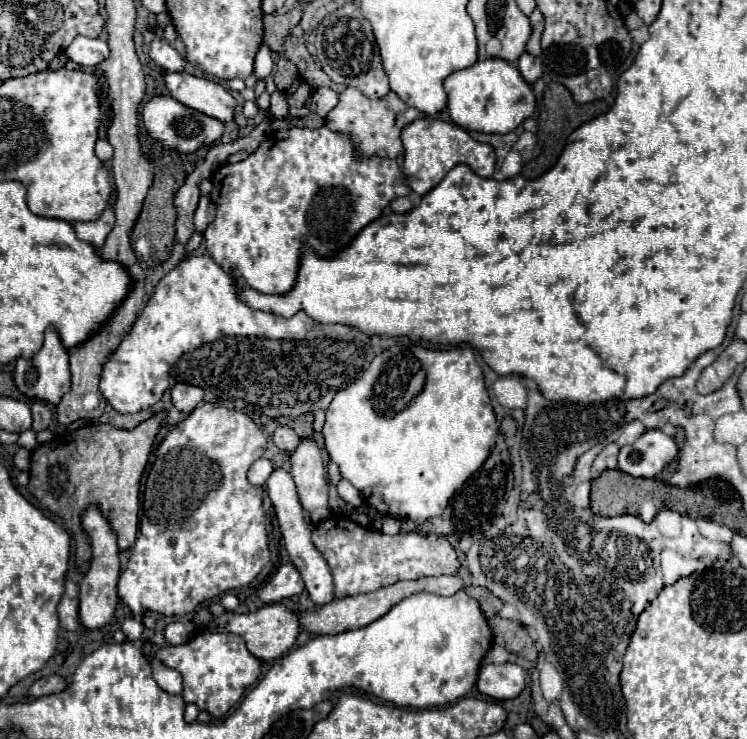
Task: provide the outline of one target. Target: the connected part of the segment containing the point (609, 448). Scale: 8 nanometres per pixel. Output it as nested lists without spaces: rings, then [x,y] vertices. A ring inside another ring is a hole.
[[[608,443],[602,453],[594,459],[594,467],[598,471],[606,471],[606,469],[616,469],[618,467],[618,451],[620,445],[618,443]]]

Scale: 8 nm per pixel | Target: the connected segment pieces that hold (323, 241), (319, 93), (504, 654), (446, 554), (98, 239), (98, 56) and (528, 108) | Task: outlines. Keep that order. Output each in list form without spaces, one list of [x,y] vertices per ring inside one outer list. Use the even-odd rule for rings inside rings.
[[[322,125],[320,129],[294,127],[270,133],[246,161],[222,165],[212,175],[212,185],[210,199],[216,203],[216,219],[204,231],[208,253],[232,279],[244,281],[244,285],[266,295],[286,295],[292,291],[296,285],[302,247],[310,241],[310,237],[314,237],[312,249],[316,255],[324,259],[338,255],[368,223],[382,215],[392,199],[406,197],[410,193],[396,161],[364,157],[348,135],[332,131],[328,125]],[[312,203],[314,225],[310,229],[308,211]]]
[[[322,87],[322,89],[316,89],[310,109],[314,113],[318,113],[320,117],[326,117],[328,111],[332,111],[332,107],[336,107],[336,103],[338,103],[338,93],[334,89]]]
[[[492,645],[492,649],[486,653],[482,665],[488,665],[488,663],[506,663],[506,661],[510,661],[510,653],[504,647],[500,647],[500,645]]]
[[[334,517],[316,525],[312,533],[314,545],[326,557],[332,575],[336,597],[350,597],[358,593],[378,591],[402,579],[422,579],[458,573],[460,561],[445,536],[426,536],[418,531],[400,531],[398,535],[384,535],[374,529],[362,527],[350,517]]]
[[[108,205],[108,209],[104,211],[104,215],[96,221],[88,221],[88,223],[82,223],[82,221],[76,221],[74,223],[74,229],[76,229],[76,235],[84,241],[90,241],[94,245],[94,251],[100,253],[100,247],[104,245],[104,239],[110,235],[114,227],[114,211],[112,211],[112,205]]]
[[[78,35],[72,41],[72,45],[66,49],[66,55],[74,63],[90,67],[90,65],[102,63],[110,55],[110,49],[108,49],[108,43],[102,41],[102,39],[92,39],[92,37]]]
[[[482,59],[472,67],[452,73],[444,81],[448,93],[448,113],[464,129],[480,133],[510,133],[536,113],[536,95],[530,83],[524,83],[518,67],[504,59]]]

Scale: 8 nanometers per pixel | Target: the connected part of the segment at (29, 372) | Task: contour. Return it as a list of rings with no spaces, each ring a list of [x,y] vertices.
[[[54,327],[46,331],[46,339],[42,349],[32,357],[20,357],[14,369],[14,381],[22,395],[38,397],[50,403],[58,403],[64,393],[70,389],[70,363],[68,363],[68,349],[62,345],[62,339]]]

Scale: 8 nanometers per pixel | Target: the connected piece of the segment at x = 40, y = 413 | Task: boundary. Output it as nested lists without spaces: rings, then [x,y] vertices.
[[[36,401],[36,403],[32,403],[32,419],[34,419],[32,431],[42,431],[42,429],[46,429],[50,425],[52,413],[50,413],[50,409],[44,403]]]

